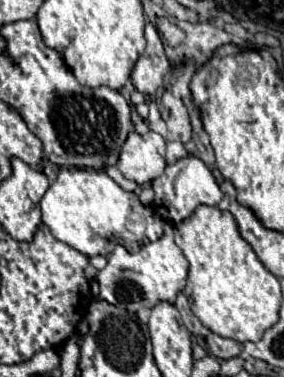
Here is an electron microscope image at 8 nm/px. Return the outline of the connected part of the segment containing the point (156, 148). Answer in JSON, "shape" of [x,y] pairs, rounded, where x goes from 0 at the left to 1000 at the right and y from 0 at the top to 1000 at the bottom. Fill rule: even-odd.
{"shape":[[[461,350],[426,393],[412,440],[440,472],[482,488],[546,477],[588,440],[574,361],[546,350],[525,350],[518,361]]]}

